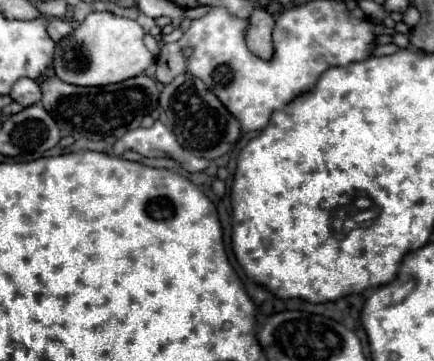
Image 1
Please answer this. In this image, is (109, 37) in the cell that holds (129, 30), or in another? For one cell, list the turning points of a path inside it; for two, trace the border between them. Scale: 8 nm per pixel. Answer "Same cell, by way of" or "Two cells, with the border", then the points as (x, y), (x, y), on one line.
Same cell, by way of (120, 40)

